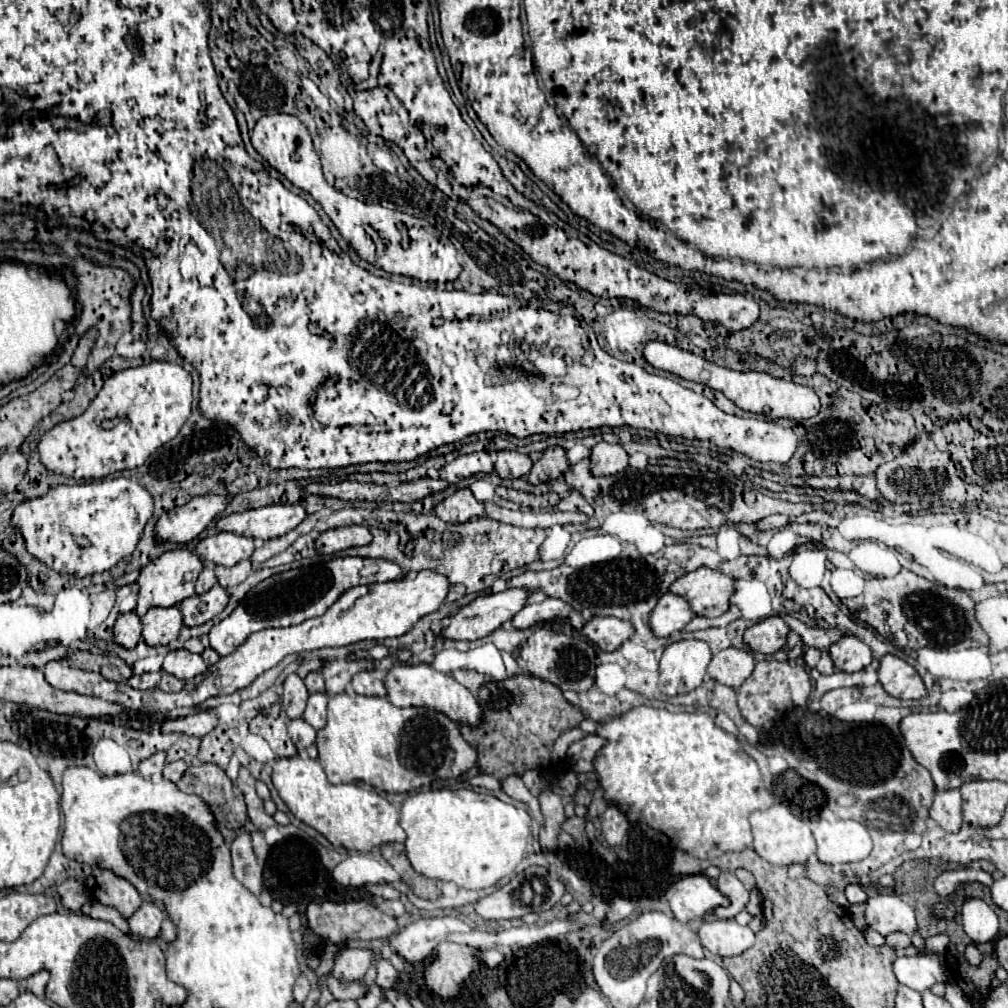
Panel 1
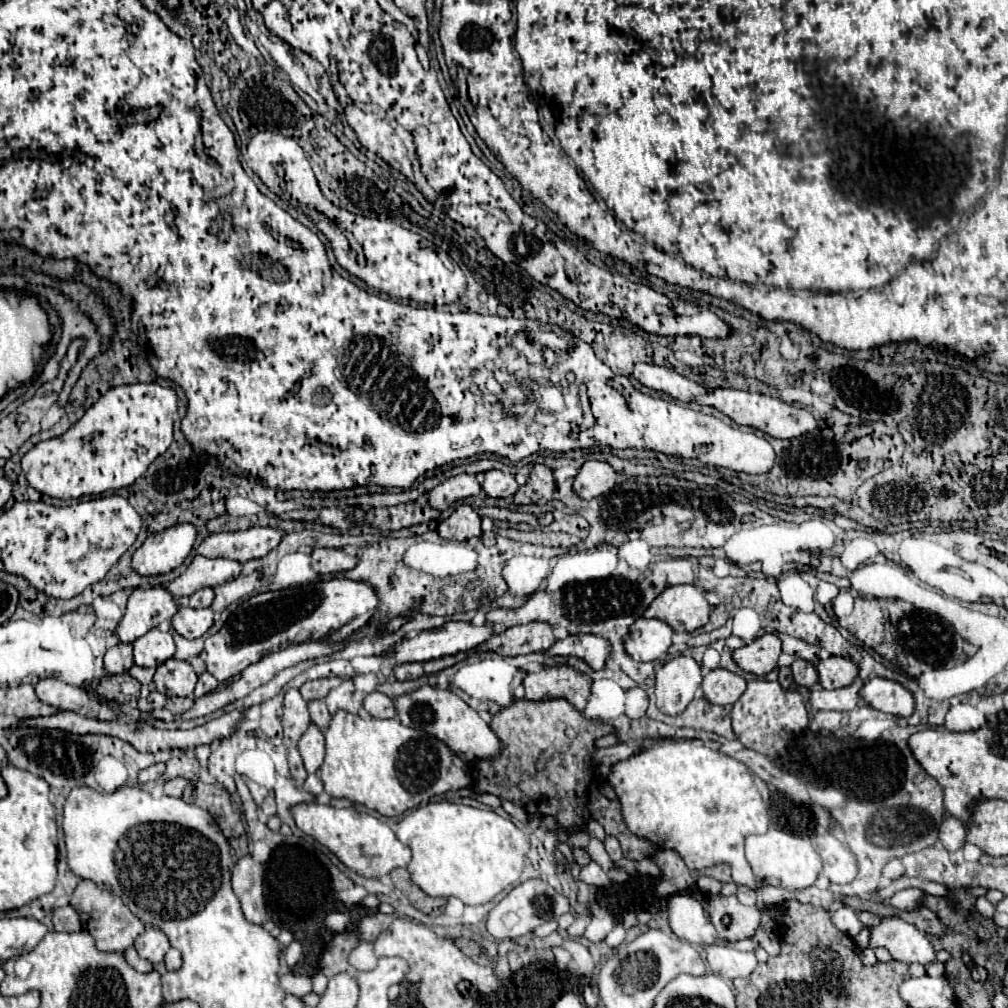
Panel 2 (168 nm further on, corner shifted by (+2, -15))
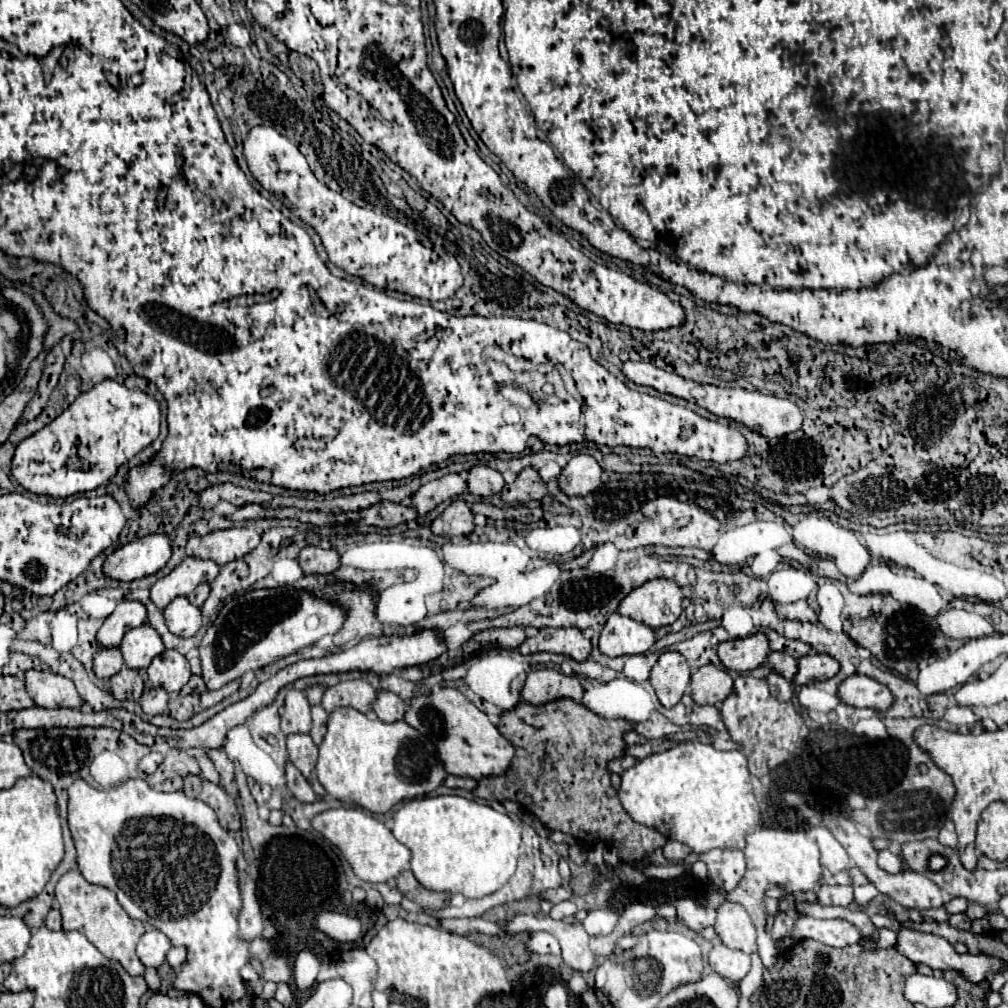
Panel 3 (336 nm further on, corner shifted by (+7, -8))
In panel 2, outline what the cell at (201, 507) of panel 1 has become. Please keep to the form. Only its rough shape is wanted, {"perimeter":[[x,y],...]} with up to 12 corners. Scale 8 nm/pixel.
{"perimeter":[[193,525],[155,533],[133,553],[143,577],[179,567],[195,543]]}

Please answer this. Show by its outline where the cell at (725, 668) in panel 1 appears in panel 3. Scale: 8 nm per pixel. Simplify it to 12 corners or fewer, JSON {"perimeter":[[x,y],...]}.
{"perimeter":[[714,664],[692,674],[696,704],[716,704],[732,692],[732,676]]}

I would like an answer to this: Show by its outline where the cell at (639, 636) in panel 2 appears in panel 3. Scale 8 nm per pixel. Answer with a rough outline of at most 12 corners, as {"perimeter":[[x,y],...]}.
{"perimeter":[[616,612],[600,634],[606,656],[644,654],[656,642],[650,626]]}

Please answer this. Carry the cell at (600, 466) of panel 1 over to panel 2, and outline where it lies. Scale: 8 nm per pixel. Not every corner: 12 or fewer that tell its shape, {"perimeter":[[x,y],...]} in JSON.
{"perimeter":[[585,461],[573,481],[581,499],[611,491],[617,473],[605,461]]}

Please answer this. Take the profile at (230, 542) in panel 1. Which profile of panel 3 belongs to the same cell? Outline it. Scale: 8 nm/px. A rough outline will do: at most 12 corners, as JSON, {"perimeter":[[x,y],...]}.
{"perimeter":[[188,556],[152,586],[150,598],[164,610],[174,598],[210,584],[220,566]]}

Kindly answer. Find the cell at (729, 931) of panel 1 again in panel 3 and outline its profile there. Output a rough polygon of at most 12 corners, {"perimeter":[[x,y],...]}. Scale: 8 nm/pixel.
{"perimeter":[[714,942],[708,962],[716,974],[740,982],[750,956]]}

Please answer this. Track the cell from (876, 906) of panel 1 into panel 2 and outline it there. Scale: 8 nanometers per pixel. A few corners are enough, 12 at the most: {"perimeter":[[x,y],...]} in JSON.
{"perimeter":[[899,917],[871,927],[871,949],[895,961],[937,961],[929,937]]}

